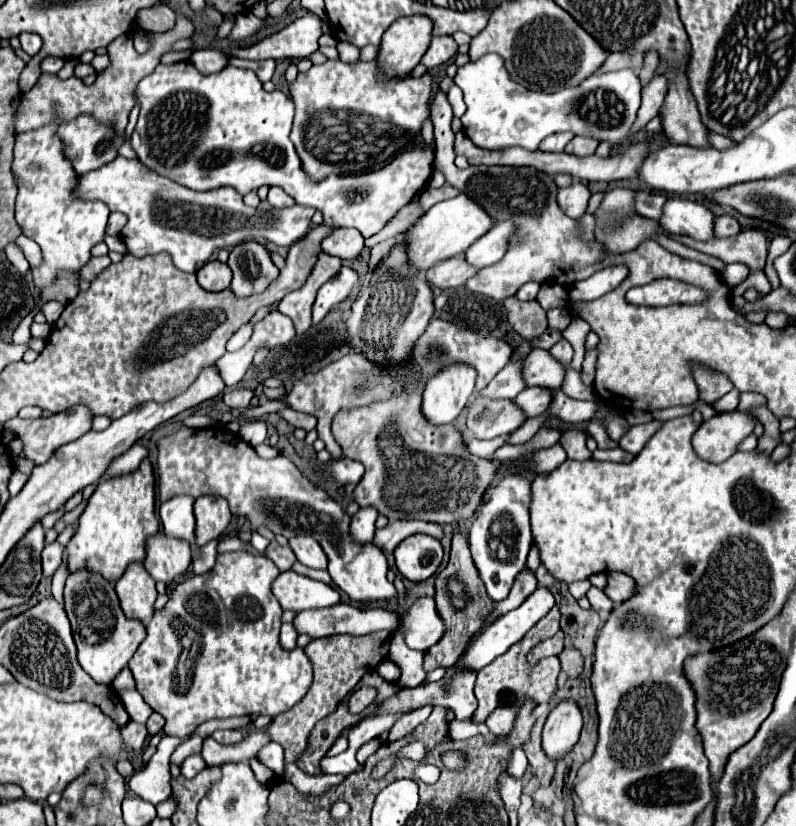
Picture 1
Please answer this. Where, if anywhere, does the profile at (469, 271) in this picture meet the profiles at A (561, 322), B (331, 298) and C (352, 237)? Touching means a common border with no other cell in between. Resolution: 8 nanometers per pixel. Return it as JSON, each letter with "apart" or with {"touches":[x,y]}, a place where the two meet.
{"A":"apart","B":"apart","C":"apart"}

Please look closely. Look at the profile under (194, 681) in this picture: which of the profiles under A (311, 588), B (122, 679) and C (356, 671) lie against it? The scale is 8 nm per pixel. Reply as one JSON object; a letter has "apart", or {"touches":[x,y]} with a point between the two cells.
{"A":{"touches":[274,594]},"B":{"touches":[132,676]},"C":{"touches":[308,688]}}

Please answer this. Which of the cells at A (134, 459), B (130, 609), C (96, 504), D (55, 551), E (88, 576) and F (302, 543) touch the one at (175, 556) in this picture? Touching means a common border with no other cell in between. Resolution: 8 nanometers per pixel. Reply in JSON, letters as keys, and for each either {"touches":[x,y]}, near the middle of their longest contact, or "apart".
{"A":"apart","B":{"touches":[148,572]},"C":{"touches":[146,545]},"D":"apart","E":"apart","F":"apart"}

